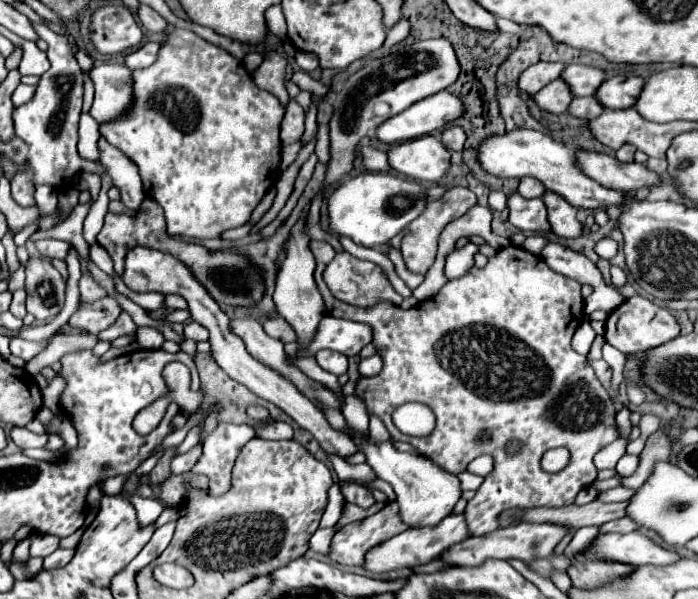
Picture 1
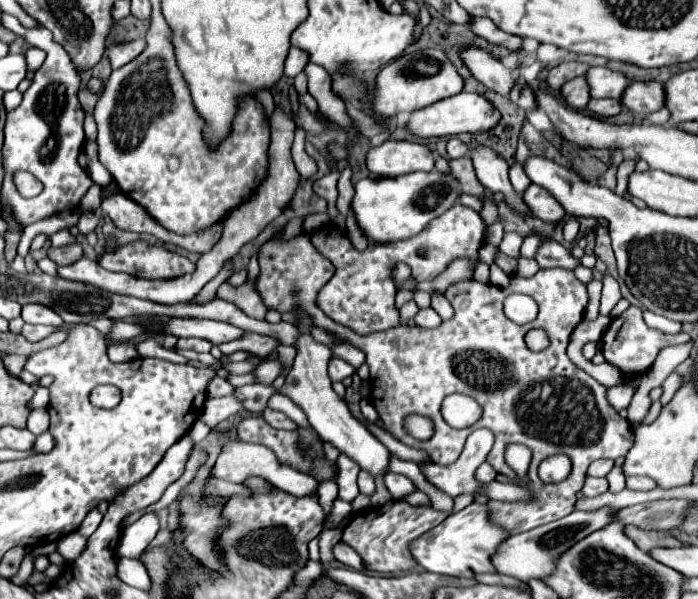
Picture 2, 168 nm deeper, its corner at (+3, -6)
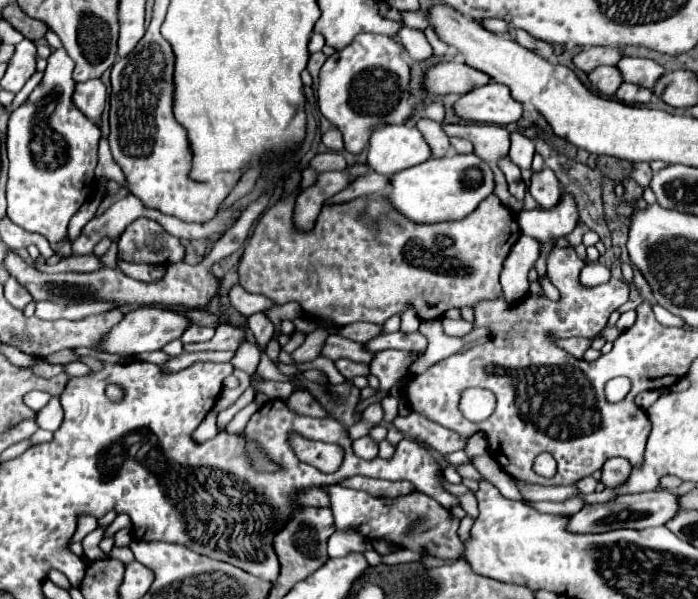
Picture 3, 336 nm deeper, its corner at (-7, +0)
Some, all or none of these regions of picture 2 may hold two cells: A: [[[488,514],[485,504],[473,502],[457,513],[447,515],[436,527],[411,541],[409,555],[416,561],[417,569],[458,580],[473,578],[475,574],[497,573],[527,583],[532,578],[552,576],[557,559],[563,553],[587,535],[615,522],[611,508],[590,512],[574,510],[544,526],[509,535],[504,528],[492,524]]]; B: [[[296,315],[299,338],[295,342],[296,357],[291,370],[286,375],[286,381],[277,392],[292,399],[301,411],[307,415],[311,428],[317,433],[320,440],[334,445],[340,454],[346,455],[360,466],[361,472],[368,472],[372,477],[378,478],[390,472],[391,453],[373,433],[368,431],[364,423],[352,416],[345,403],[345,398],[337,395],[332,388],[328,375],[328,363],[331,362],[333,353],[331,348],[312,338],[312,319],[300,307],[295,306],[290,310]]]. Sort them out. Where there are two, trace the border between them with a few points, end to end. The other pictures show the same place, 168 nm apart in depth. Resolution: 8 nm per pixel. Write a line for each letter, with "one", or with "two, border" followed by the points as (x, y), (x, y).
A: two, border (509, 535), (497, 546), (490, 556), (495, 572)
B: one

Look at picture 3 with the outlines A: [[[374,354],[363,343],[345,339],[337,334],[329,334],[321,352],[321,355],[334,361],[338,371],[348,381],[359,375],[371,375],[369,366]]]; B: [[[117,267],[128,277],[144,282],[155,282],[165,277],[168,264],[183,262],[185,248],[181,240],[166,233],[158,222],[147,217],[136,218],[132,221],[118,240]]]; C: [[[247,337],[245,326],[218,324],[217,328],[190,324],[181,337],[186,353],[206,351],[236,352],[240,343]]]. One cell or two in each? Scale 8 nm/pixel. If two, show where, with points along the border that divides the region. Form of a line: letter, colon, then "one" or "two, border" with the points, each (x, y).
A: two, border (334, 362), (342, 357), (357, 362), (364, 362), (368, 366)
B: two, border (118, 258), (129, 262), (166, 266)
C: two, border (215, 328), (214, 334), (208, 340), (184, 344)

